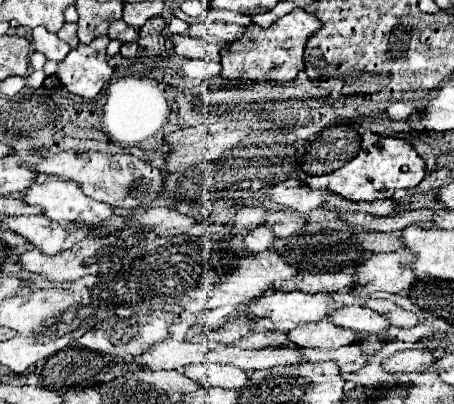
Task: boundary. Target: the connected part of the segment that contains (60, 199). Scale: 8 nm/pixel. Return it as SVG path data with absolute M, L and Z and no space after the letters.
M39 180L25 190L23 200L41 206L51 220L61 224L83 222L99 226L115 214L111 206L85 196L83 188L69 180Z

